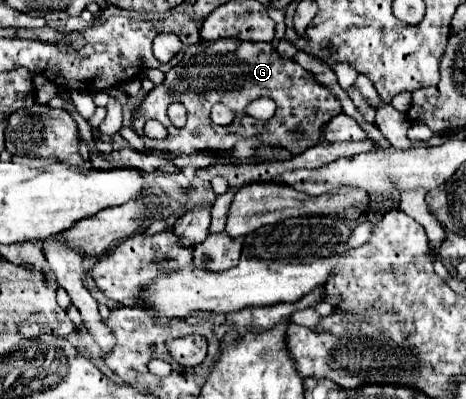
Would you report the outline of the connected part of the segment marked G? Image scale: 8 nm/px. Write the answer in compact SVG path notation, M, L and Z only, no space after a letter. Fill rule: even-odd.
M219 39L217 53L215 53L215 41L199 41L195 45L183 47L183 61L171 67L163 83L157 85L145 97L145 101L141 103L139 111L133 117L131 127L143 139L145 147L163 149L171 155L191 155L203 149L213 151L231 149L237 139L251 137L255 133L261 135L263 145L283 145L291 149L295 155L299 155L321 139L319 135L315 135L315 127L319 127L319 123L327 123L339 113L341 113L339 99L325 85L317 83L313 73L305 71L295 59L281 57L271 47L271 43ZM259 97L271 97L277 103L277 111L269 121L257 121L243 111L253 99ZM175 101L183 103L189 113L187 125L181 129L173 127L167 117L167 105ZM217 101L235 111L233 123L225 127L213 125L209 113ZM147 119L161 121L167 127L167 137L161 141L149 139L143 133L143 125ZM299 143L305 143L305 149L299 149Z

